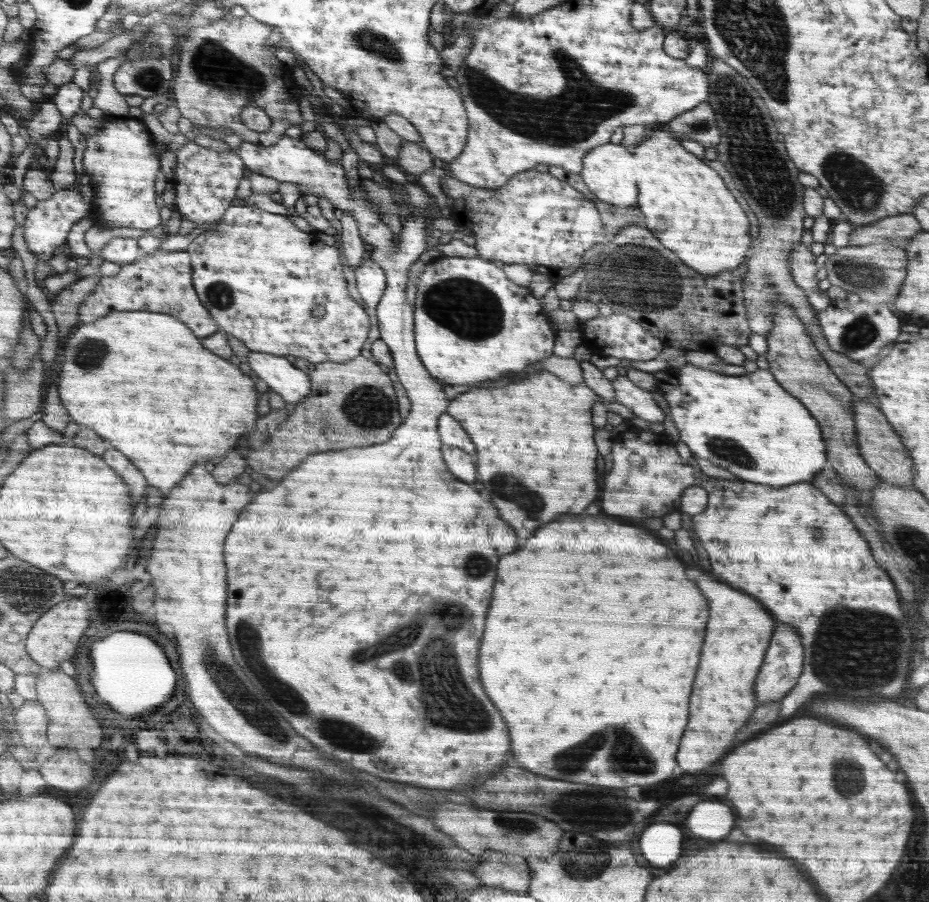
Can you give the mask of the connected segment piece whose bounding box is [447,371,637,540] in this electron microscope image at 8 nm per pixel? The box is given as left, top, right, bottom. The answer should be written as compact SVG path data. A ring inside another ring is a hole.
M548 371L536 374L530 374L506 388L472 388L452 399L447 411L476 444L478 482L482 482L484 490L488 490L490 500L502 508L502 520L510 520L514 528L518 526L518 536L522 536L522 540L530 538L540 526L556 520L560 514L580 514L598 498L598 452L594 444L590 406L602 401L607 411L617 413L624 420L637 417L624 404L603 400L589 385L570 384Z

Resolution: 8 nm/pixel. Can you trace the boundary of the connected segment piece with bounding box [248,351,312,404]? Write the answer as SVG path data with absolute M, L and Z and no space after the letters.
M250 351L248 362L259 378L262 378L274 392L280 394L286 403L298 404L312 390L309 374L285 357Z

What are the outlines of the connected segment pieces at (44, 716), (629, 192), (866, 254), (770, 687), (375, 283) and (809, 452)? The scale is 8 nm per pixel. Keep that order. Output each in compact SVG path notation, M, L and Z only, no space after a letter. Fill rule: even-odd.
M39 698L35 701L25 701L16 713L17 730L31 753L40 754L44 746L51 744L48 737L50 725L48 711Z
M659 129L652 130L651 134L650 138L644 138L643 142L634 146L636 150L633 153L625 145L612 141L589 151L584 158L584 166L580 174L586 186L598 200L607 202L608 206L616 206L620 211L629 210L635 207L634 204L638 204L636 208L642 210L646 218L646 226L656 234L656 238L662 240L662 244L666 244L666 248L670 248L672 252L678 252L678 256L682 256L682 260L686 260L686 264L690 264L690 268L694 268L696 272L702 274L720 274L722 270L735 272L746 260L752 242L750 224L744 210L734 200L732 192L726 188L724 180L716 174L716 170L712 170L700 158L686 152L678 144L678 140L672 138L673 134Z
M890 243L867 244L866 246L846 245L829 256L824 265L827 278L832 286L846 290L847 294L856 294L860 300L870 304L891 303L901 291L908 267L907 254L903 248Z
M779 622L768 652L770 656L766 656L762 676L758 676L754 688L758 692L758 706L784 698L804 670L805 647L797 628Z
M366 258L359 268L356 268L355 277L356 288L360 293L362 302L364 302L365 311L369 313L369 319L372 321L368 340L362 350L362 355L370 360L373 359L371 355L373 343L381 339L381 333L378 328L377 304L381 302L381 296L387 287L387 277L382 266L369 260L369 258Z
M686 364L682 368L667 366L652 374L656 379L655 390L660 389L658 392L670 406L674 434L692 450L693 456L706 458L714 466L736 474L737 478L774 488L811 482L828 464L827 446L818 422L798 397L781 387L771 371L759 368L740 376L730 376L728 373Z

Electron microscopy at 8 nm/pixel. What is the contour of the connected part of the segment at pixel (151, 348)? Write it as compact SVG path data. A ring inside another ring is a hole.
M114 311L108 316L94 321L92 324L82 323L80 327L76 329L70 335L70 338L60 345L58 353L64 356L62 361L61 371L62 378L60 379L60 390L62 390L62 398L64 398L64 404L68 406L72 418L92 430L96 430L100 436L108 438L118 450L122 450L124 454L128 454L132 458L134 464L140 466L140 470L148 476L150 484L152 486L158 486L164 490L166 496L172 494L172 490L190 474L190 468L194 468L198 462L208 462L208 460L216 460L220 454L222 458L228 456L234 446L238 444L238 440L252 432L256 428L256 420L258 420L258 414L256 414L256 406L258 406L258 392L256 392L256 386L252 382L250 375L242 374L242 370L238 366L234 366L230 360L218 356L213 350L204 350L203 340L196 336L197 334L190 328L189 324L179 319L178 317L163 313L163 312L150 312L150 311Z

